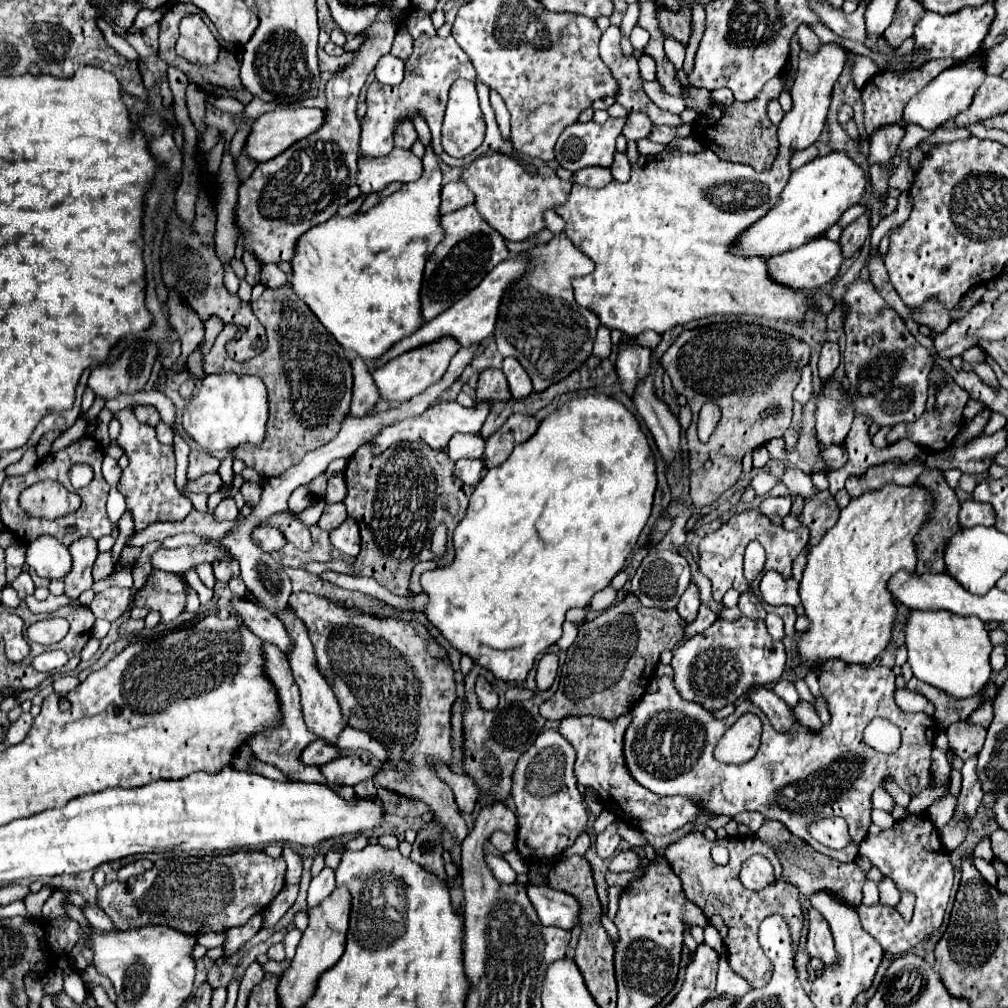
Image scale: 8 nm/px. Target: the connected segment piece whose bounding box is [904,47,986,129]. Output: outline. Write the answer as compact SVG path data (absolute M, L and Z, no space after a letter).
M980 47L976 53L968 55L966 59L958 61L956 65L952 65L952 69L944 69L934 81L932 85L928 85L928 89L924 89L924 93L918 93L904 109L904 119L910 123L916 123L924 129L936 129L938 125L942 125L948 119L954 119L960 111L968 109L968 105L972 103L972 97L976 95L976 91L980 89L980 85L986 79L986 63L984 63L984 47Z

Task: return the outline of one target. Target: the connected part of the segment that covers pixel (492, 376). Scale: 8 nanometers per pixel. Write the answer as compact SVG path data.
M486 369L480 373L476 387L478 401L508 401L510 397L508 383L504 381L504 373L500 369Z

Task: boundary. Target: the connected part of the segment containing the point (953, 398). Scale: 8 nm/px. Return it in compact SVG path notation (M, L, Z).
M950 381L946 387L942 387L942 389L936 391L936 405L934 405L934 411L932 411L932 413L924 413L918 421L912 421L912 423L894 425L894 427L890 429L890 433L886 435L886 441L888 441L888 443L896 443L898 439L908 437L908 439L912 439L916 445L926 447L928 451L944 451L946 447L952 445L952 439L954 439L956 433L960 431L960 415L962 415L964 405L966 405L968 399L970 399L968 391L962 389L962 387L958 387L954 381Z

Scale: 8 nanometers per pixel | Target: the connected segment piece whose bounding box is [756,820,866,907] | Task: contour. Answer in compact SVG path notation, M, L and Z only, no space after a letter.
M776 820L765 821L764 825L758 829L756 837L762 843L768 843L768 845L774 847L774 851L776 851L776 855L778 855L782 867L784 867L782 877L788 883L796 885L802 895L808 895L816 889L836 889L836 893L840 893L846 901L852 901L852 905L856 905L856 907L860 905L862 883L866 879L862 877L862 869L856 863L842 863L842 861L836 861L832 857L826 857L826 855L818 853L810 843L806 843L804 839L798 839L792 833L788 833L788 829Z

